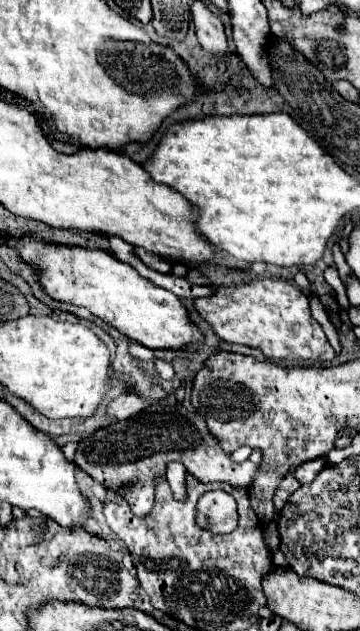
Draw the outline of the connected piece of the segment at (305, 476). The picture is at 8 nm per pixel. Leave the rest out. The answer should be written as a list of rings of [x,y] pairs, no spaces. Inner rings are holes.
[[[323,456],[317,458],[317,460],[309,460],[309,462],[301,464],[301,466],[297,466],[295,478],[299,480],[299,484],[309,484],[309,482],[313,482],[313,478],[315,478],[325,466],[327,466],[327,460],[325,460]]]

